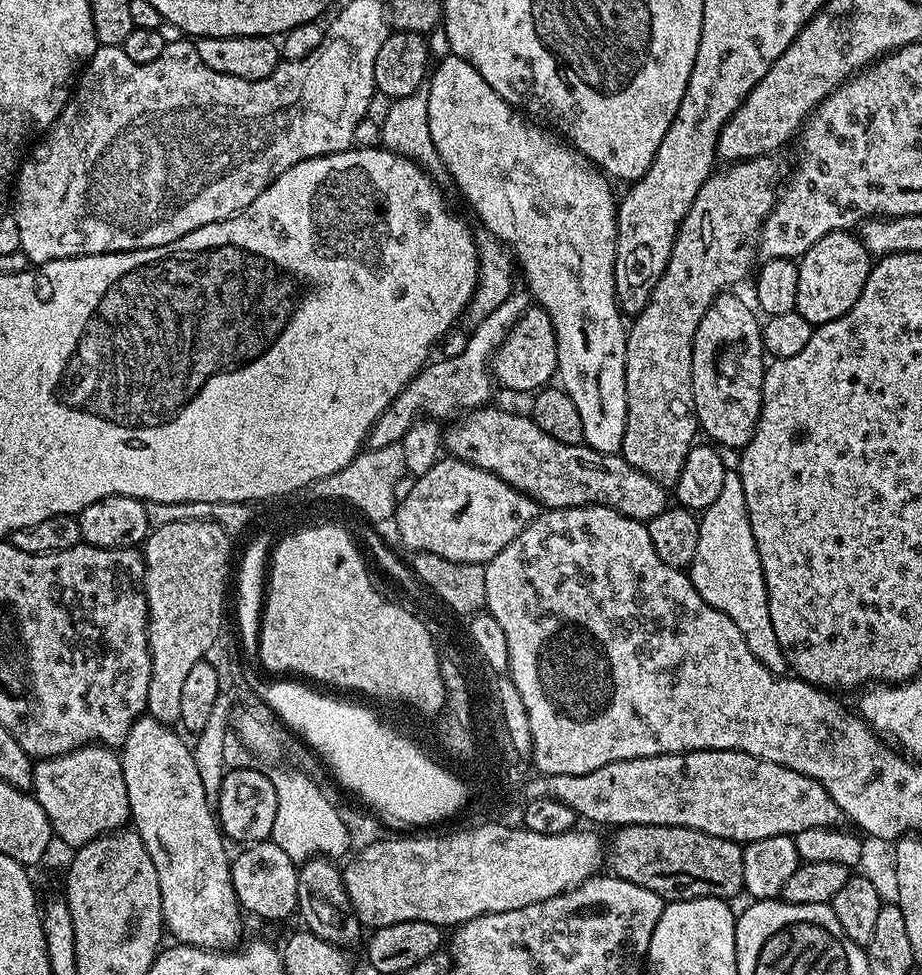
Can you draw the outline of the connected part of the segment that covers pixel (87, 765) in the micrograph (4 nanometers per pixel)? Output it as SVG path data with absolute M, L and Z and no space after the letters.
M85 744L61 756L37 759L30 791L42 810L46 810L55 839L69 844L72 850L108 832L123 829L132 815L120 757L103 744Z

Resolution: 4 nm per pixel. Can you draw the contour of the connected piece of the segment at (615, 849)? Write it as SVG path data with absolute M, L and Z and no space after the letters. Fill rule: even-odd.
M629 824L619 827L610 840L610 868L620 880L653 890L667 901L714 896L720 899L743 891L743 847L735 840L718 838L690 827Z

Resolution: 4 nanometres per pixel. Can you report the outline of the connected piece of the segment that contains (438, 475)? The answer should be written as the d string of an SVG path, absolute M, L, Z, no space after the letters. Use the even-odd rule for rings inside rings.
M441 458L433 468L426 470L426 474L411 482L412 489L405 494L404 501L396 505L394 525L401 542L412 548L413 553L429 552L450 558L450 562L487 565L507 544L514 542L538 514L538 505L532 497L502 482L502 478L455 458Z

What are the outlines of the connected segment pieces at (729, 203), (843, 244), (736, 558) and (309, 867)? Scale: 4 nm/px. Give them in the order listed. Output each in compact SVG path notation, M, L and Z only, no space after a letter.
M771 155L732 162L722 168L713 171L712 176L702 182L698 198L694 198L686 218L682 218L682 226L670 250L670 262L666 262L666 270L662 278L658 278L658 286L654 286L650 302L646 302L644 309L635 316L628 328L626 430L619 455L623 456L626 462L630 462L630 466L642 470L642 474L650 474L654 482L669 490L675 489L678 474L682 474L682 462L686 462L686 454L698 436L692 397L694 330L698 330L702 314L710 310L710 302L714 302L714 298L721 292L736 286L732 284L738 283L748 271L753 271L758 260L760 231L782 191L780 164Z
M841 230L818 238L818 242L814 242L814 246L810 246L810 250L799 257L798 263L798 302L795 312L802 314L806 322L819 326L834 322L834 318L842 318L842 314L846 314L850 306L858 302L858 294L862 294L862 286L866 286L874 260L855 231Z
M729 470L722 481L722 494L718 494L710 507L699 517L698 550L690 565L692 584L710 606L722 610L742 630L746 646L772 672L789 671L782 646L778 646L778 634L774 634L774 622L770 622L768 591L762 574L762 562L754 534L750 530L750 518L746 510L746 494L742 490L739 471Z
M328 858L305 860L298 868L298 916L304 919L303 927L318 938L348 950L351 944L360 940L362 925L352 908L350 898L346 894L344 874L339 867L335 868Z

